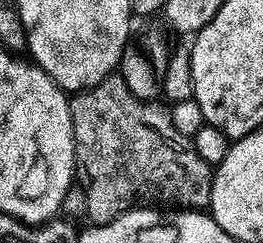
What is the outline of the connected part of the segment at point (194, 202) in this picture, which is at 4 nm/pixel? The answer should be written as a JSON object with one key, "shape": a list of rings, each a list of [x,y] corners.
{"shape":[[[119,74],[106,76],[95,88],[71,95],[69,101],[76,180],[86,195],[86,220],[91,225],[107,224],[139,206],[159,204],[178,210],[209,209],[214,181],[212,166],[196,154],[193,139],[172,126],[165,107],[157,108],[157,103],[136,99]]]}

